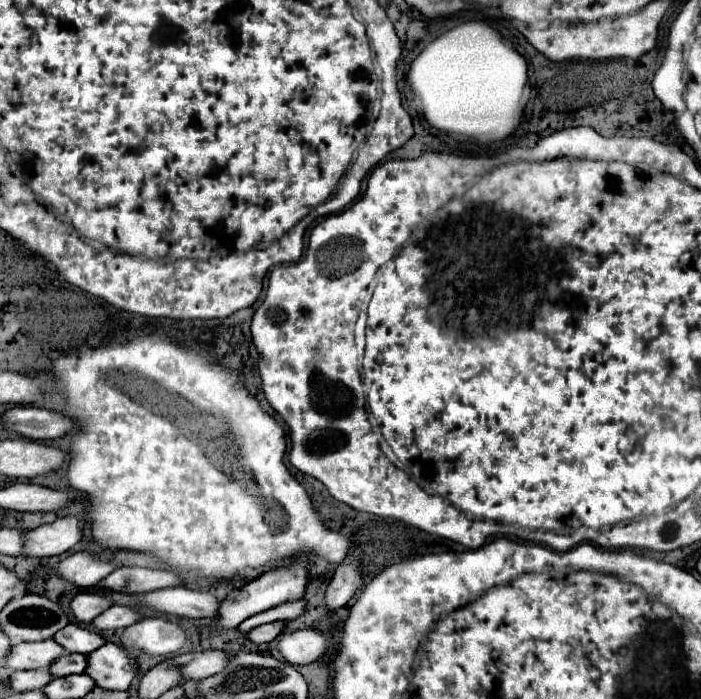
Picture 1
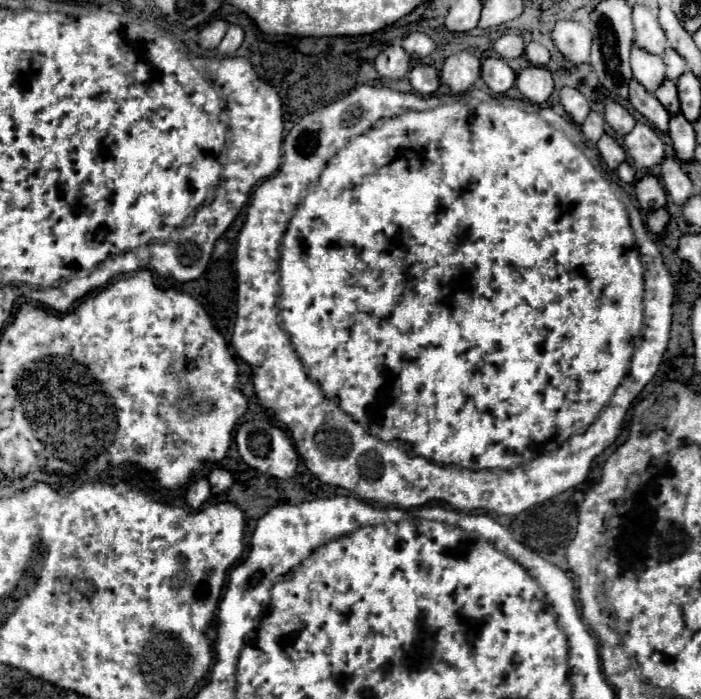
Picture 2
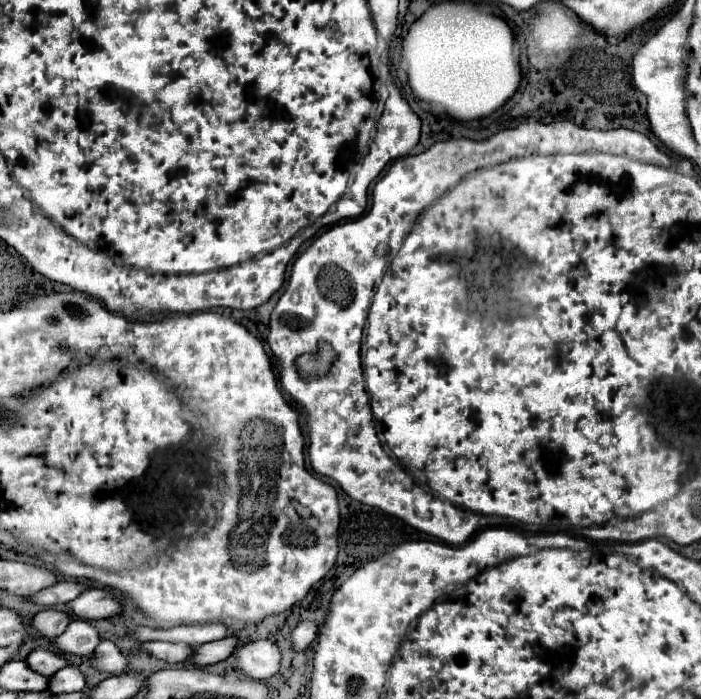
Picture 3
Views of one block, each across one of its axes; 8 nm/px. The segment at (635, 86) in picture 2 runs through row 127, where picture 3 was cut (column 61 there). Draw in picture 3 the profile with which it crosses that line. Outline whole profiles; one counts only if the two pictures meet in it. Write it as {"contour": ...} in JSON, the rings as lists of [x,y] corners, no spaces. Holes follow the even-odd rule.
{"contour":[[[44,646],[34,648],[34,650],[28,654],[26,662],[28,662],[28,666],[30,666],[32,670],[36,670],[38,674],[48,676],[48,678],[50,678],[52,674],[56,674],[60,668],[64,668],[64,666],[70,664],[62,654],[58,654],[58,652],[54,652],[54,650],[48,650],[48,648],[44,648]]]}

